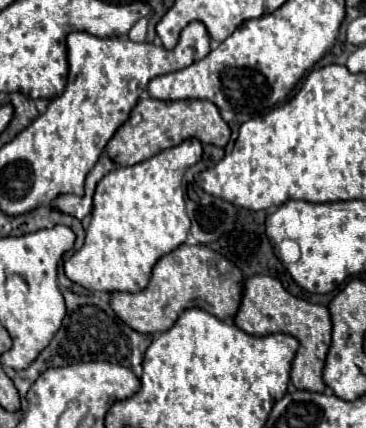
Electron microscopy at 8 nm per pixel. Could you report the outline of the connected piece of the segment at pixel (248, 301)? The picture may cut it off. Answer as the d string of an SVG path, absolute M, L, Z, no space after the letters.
M257 275L245 281L241 307L235 315L235 325L245 333L257 337L265 333L279 333L279 331L293 335L299 341L299 351L291 363L291 383L297 389L319 391L319 393L325 391L323 365L331 345L331 315L325 305L315 305L299 297L293 297L285 287L281 287L279 279Z

